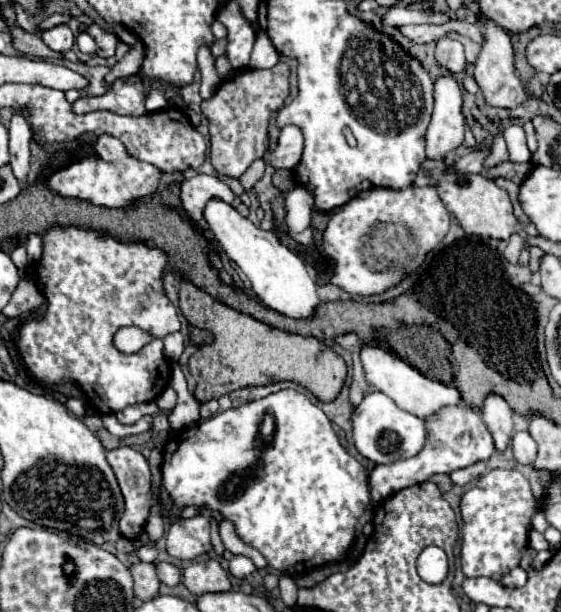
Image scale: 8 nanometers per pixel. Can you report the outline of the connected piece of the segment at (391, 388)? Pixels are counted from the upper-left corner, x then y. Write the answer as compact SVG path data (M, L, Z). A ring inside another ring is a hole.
M364 342L358 348L360 348L360 362L362 362L362 368L364 368L366 380L372 386L376 386L380 392L390 396L406 412L416 414L418 418L424 420L430 414L434 414L436 410L440 410L442 406L458 404L462 400L456 388L444 386L438 380L426 378L414 366L408 366L408 362L404 362L400 356L392 354L392 350L384 348L384 346L370 346L370 344L364 344Z

